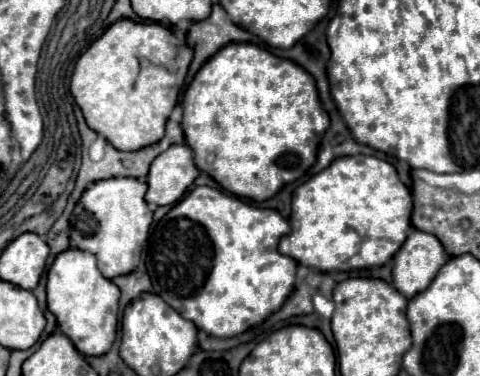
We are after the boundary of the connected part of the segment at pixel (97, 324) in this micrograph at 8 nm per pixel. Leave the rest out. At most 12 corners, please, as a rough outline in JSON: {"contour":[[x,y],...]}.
{"contour":[[69,248],[47,272],[47,308],[81,354],[117,334],[119,288],[91,252]]}

